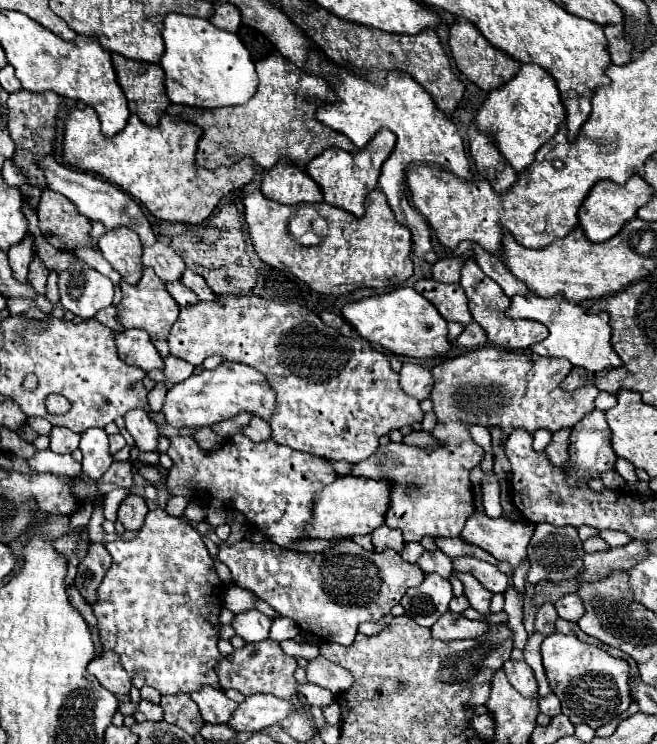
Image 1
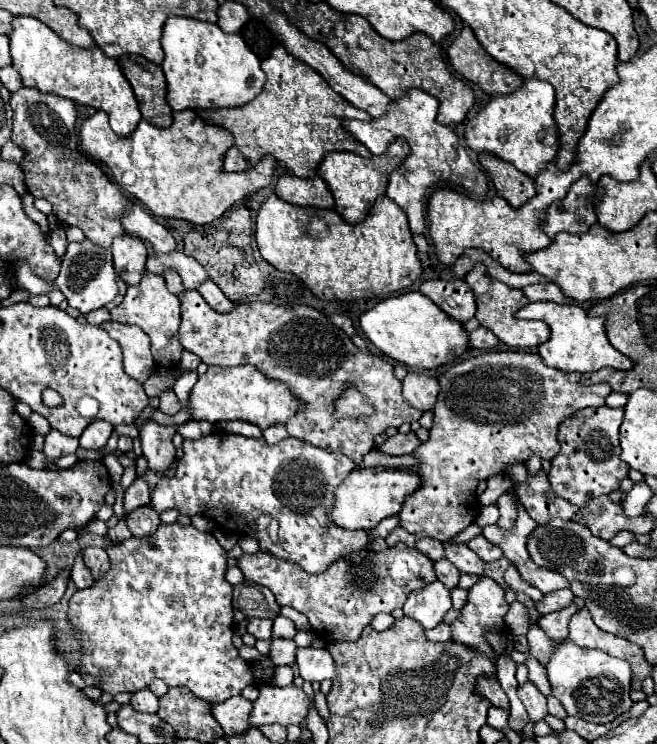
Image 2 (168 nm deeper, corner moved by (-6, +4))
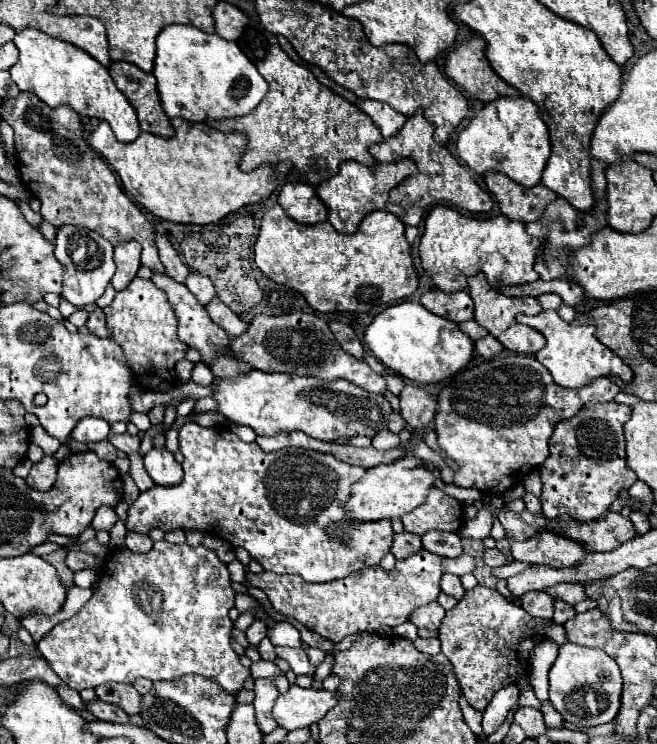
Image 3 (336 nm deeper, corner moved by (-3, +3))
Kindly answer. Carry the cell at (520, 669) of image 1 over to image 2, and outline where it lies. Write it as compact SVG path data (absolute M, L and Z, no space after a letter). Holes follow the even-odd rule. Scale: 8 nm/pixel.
M528 681L524 687L518 689L518 697L522 699L526 711L528 711L528 721L536 723L548 715L546 711L546 697L534 687L532 681Z

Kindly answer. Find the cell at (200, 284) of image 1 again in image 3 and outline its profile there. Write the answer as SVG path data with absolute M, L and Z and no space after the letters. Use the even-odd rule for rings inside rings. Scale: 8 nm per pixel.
M215 296L205 308L207 308L211 320L213 320L215 324L219 324L219 326L221 326L225 332L229 332L231 336L239 336L241 332L245 332L247 324L245 324L233 310L229 310L217 296Z

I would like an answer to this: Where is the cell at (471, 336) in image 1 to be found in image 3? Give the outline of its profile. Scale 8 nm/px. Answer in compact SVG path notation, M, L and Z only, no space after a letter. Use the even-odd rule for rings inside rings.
M489 334L489 336L485 336L485 338L481 338L481 340L475 342L475 352L479 356L483 356L483 358L493 358L493 356L499 356L503 352L503 346L501 346L499 340L495 340Z

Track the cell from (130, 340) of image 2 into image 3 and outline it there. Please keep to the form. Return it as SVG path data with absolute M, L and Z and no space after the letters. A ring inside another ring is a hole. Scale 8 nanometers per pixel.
M95 310L95 312L89 314L87 328L89 328L89 332L93 332L93 334L99 336L99 338L109 338L109 336L111 336L111 332L109 332L109 328L107 328L107 322L105 322L103 310Z

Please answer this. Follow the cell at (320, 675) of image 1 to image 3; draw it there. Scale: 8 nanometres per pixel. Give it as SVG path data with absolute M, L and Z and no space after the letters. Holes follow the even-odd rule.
M277 646L275 652L277 652L279 658L285 658L285 660L291 664L291 670L293 670L297 676L313 676L313 674L317 672L317 668L319 668L319 666L311 664L311 660L309 660L305 648Z

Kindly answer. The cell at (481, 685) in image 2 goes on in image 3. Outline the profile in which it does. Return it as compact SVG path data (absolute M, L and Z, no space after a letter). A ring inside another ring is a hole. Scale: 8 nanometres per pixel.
M479 584L473 590L467 590L465 596L457 602L457 606L445 614L445 618L439 626L437 638L441 640L441 652L449 658L449 662L455 668L463 696L475 710L483 712L497 690L501 690L509 684L515 684L519 674L527 670L529 652L547 636L543 632L543 620L537 620L537 618L525 614L525 610L521 606L507 602L495 588L487 588L487 586Z

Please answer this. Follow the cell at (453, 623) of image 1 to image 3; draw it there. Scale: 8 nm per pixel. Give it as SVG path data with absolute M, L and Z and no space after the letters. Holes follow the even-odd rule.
M415 638L413 644L419 652L425 652L425 654L439 654L441 652L439 638Z

